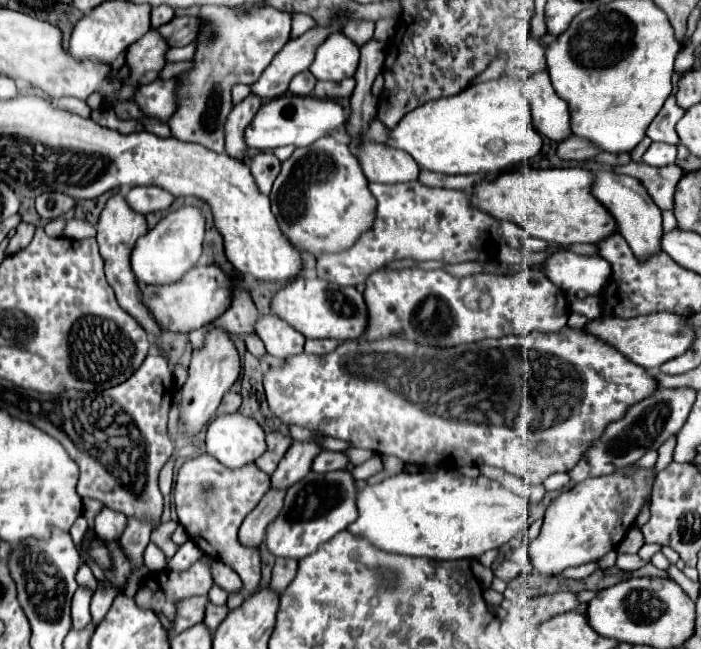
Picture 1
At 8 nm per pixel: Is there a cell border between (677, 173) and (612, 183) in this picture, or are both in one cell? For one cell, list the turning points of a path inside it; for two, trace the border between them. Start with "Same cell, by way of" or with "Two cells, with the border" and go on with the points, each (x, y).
Two cells, with the border (613, 169), (618, 174), (628, 175), (639, 180), (646, 187), (648, 194), (650, 194), (652, 200), (654, 200), (661, 211)

